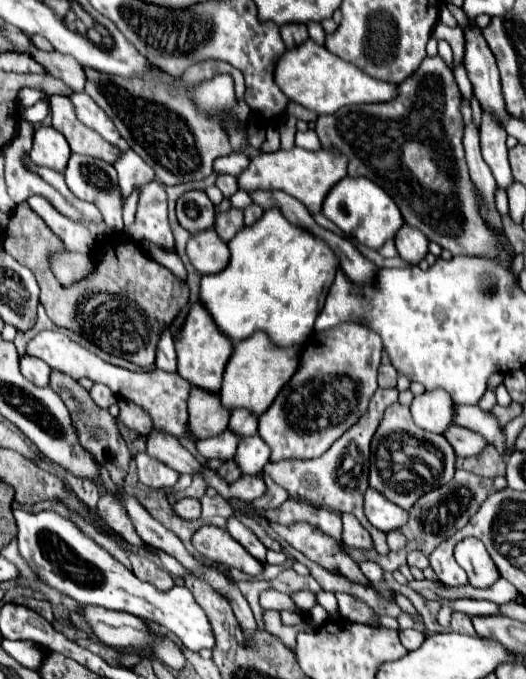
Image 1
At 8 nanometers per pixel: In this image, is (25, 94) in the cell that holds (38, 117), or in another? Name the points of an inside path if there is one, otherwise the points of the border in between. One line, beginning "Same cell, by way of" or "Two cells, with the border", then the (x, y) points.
Two cells, with the border (20, 111), (33, 107), (34, 105), (37, 105), (38, 102), (48, 99)

